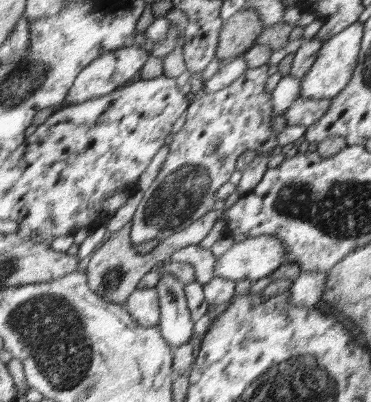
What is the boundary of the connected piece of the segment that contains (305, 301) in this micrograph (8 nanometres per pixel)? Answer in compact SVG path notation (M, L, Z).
M329 270L322 273L301 272L287 291L290 294L288 301L298 307L318 304L326 289L328 274Z

